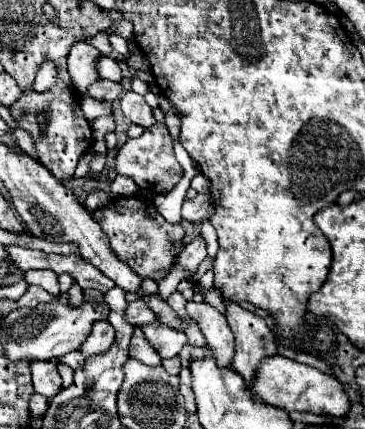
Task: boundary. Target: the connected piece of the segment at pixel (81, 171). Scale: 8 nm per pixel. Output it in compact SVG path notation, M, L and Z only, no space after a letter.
M90 148L86 153L84 154L88 154L88 155L82 155L79 163L76 167L75 170L75 178L82 178L82 177L86 177L89 175L89 162L90 160L92 160L92 158L94 157L95 151L93 148Z

